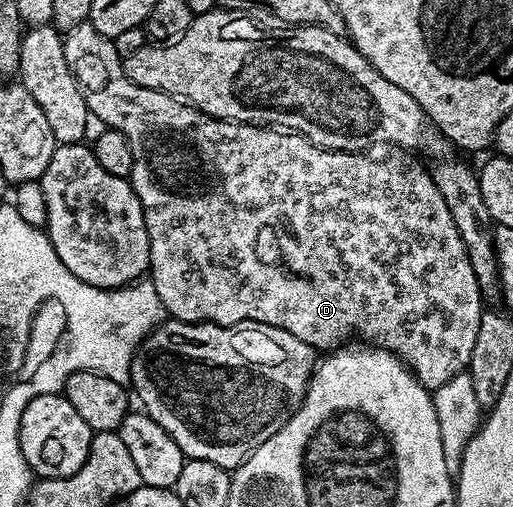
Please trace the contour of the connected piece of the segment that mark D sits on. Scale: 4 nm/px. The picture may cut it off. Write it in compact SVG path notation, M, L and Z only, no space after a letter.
M88 20L68 31L62 47L68 68L78 81L86 101L87 111L106 122L102 124L109 129L124 132L130 141L134 163L128 181L142 205L150 241L148 278L154 283L156 296L160 296L163 311L171 319L179 322L215 322L217 326L240 326L247 322L268 324L292 332L296 340L304 340L304 344L313 346L318 352L330 352L358 339L395 354L410 367L420 384L431 392L440 388L440 384L448 384L452 376L463 373L469 367L472 348L476 345L476 332L480 332L484 299L478 287L476 272L472 272L466 245L456 228L456 220L452 220L452 212L448 212L448 204L444 204L440 188L436 188L423 167L421 170L418 166L402 167L394 162L377 162L374 158L366 158L370 156L362 152L326 150L322 146L315 146L302 134L283 132L272 126L252 126L249 122L228 122L225 118L214 118L173 94L144 88L126 77L124 59L116 52L113 41L100 36L100 32L96 32Z

